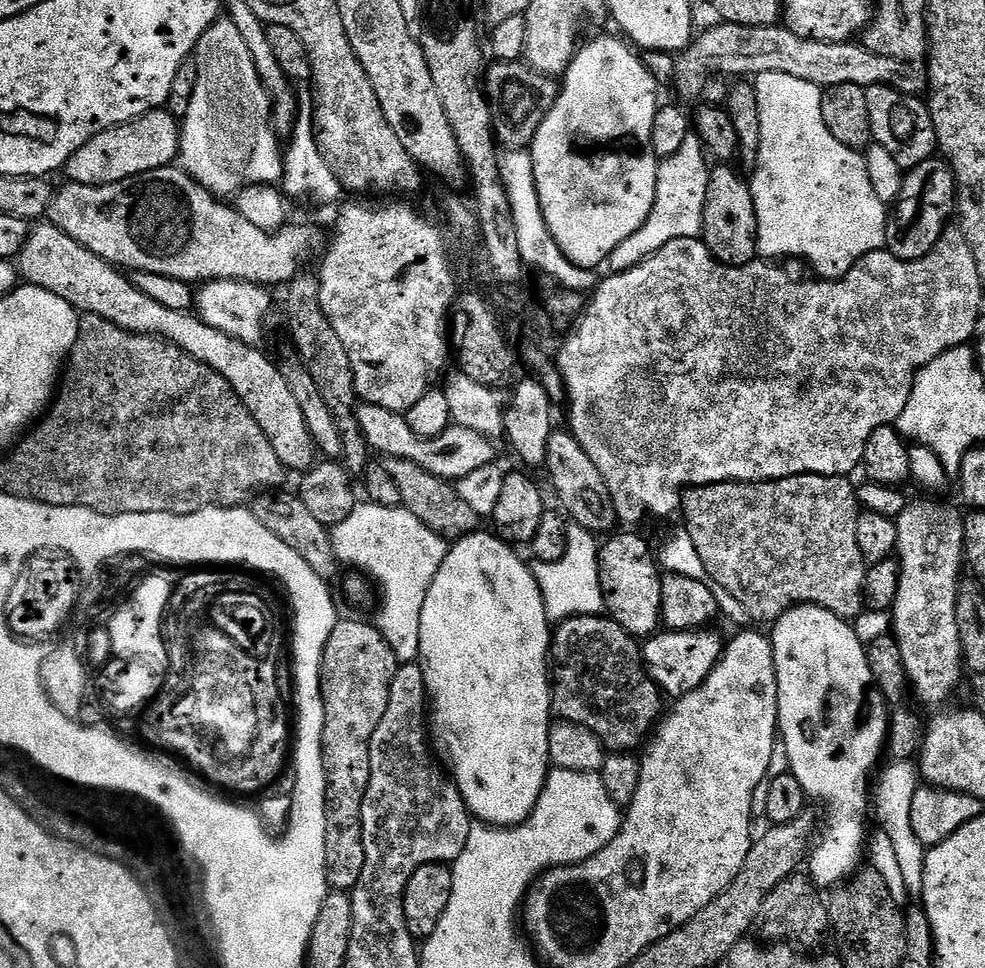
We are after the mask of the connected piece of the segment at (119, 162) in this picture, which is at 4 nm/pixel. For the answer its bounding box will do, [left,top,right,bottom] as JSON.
[62,110,182,186]

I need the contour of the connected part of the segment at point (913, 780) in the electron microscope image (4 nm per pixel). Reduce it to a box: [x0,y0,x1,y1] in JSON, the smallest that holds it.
[874,760,924,894]

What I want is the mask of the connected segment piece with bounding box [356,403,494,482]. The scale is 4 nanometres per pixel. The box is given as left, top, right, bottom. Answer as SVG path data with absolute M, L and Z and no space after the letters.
M361 403L357 407L356 417L373 453L381 452L381 457L384 458L393 456L409 460L422 466L422 470L430 470L430 474L449 482L459 482L462 478L466 478L466 474L470 474L470 470L478 470L482 466L493 463L494 460L493 441L474 430L450 426L434 438L422 438L414 434L414 430L410 430L407 419L401 413L366 403Z

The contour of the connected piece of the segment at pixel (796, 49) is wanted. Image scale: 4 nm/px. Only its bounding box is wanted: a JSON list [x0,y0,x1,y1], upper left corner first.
[675,22,928,102]

